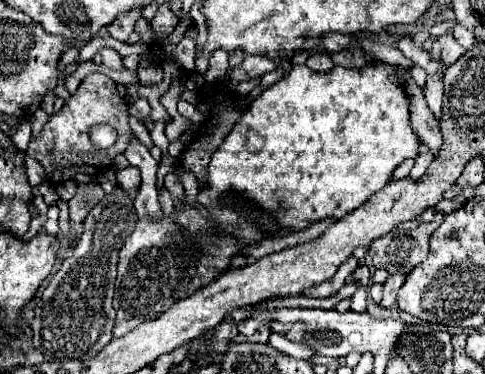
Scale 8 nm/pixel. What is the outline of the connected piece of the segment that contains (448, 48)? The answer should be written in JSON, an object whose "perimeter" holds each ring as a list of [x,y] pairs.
{"perimeter":[[[448,34],[448,36],[438,36],[436,38],[438,40],[438,44],[440,44],[440,52],[442,52],[442,62],[446,64],[446,66],[450,66],[450,64],[454,64],[466,50],[454,40],[454,36],[452,34]]]}

